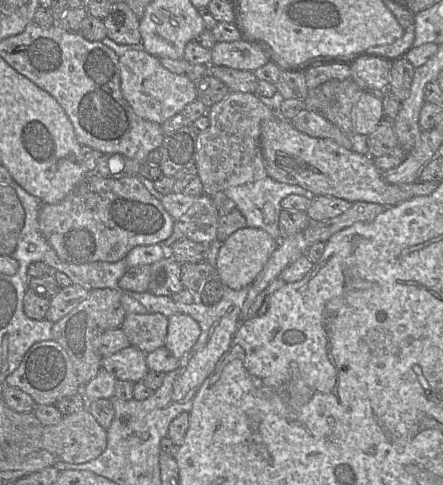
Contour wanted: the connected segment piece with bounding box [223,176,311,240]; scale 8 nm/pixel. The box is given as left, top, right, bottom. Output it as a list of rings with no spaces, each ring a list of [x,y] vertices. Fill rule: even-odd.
[[[269,178],[244,185],[229,187],[223,191],[235,202],[246,219],[246,227],[266,231],[273,239],[282,239],[279,230],[280,202],[291,194],[311,196],[299,185],[290,185]]]

